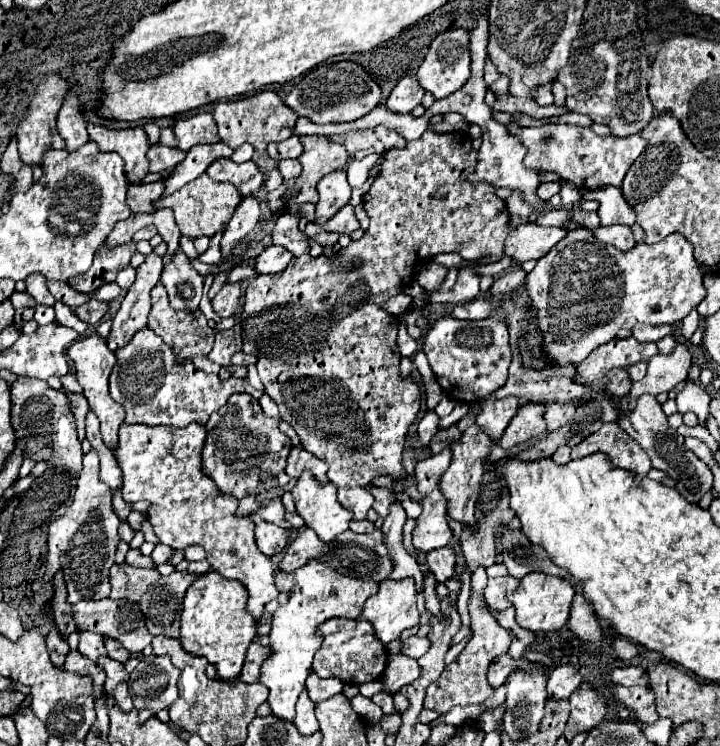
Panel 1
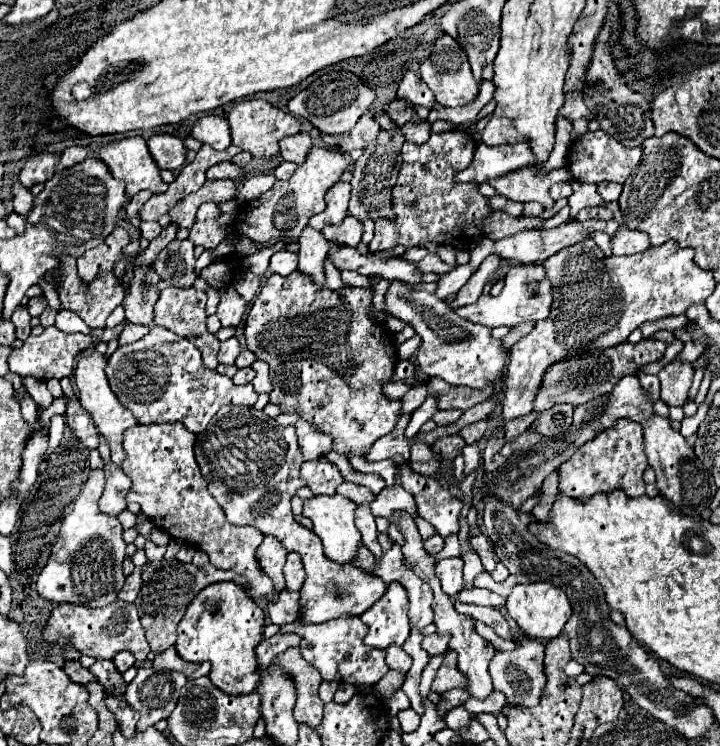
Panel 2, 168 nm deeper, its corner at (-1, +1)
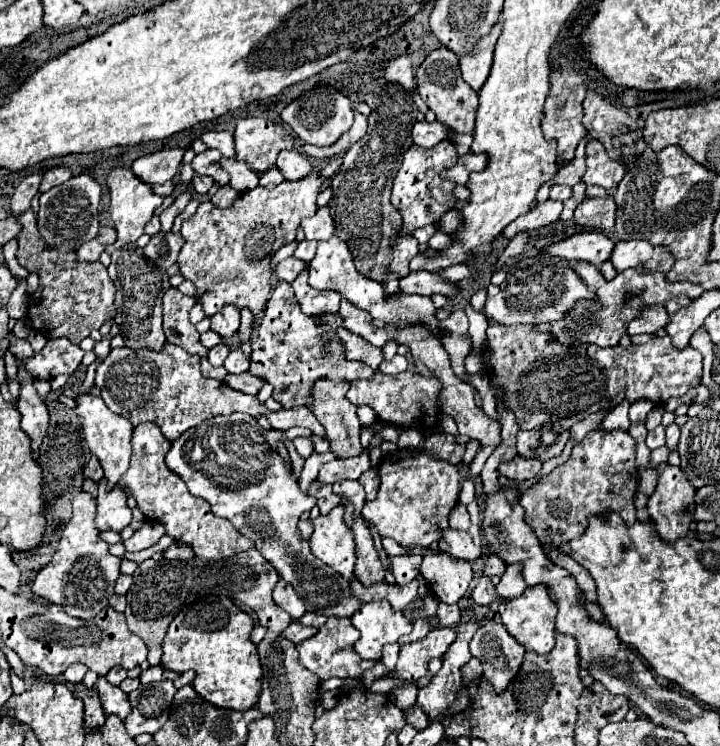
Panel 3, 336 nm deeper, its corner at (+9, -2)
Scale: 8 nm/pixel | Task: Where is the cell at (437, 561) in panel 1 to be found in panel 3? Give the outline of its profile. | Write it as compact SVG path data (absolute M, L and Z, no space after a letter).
M446 553L424 555L420 573L432 589L432 593L448 605L458 603L466 595L474 577L472 565L468 561L454 559Z

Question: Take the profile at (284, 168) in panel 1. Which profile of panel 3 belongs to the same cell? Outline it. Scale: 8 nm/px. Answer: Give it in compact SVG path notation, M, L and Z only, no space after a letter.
M274 167L274 169L268 169L268 171L264 171L262 175L260 175L260 185L262 187L268 187L268 189L274 189L276 185L280 185L284 181L284 177L282 177L282 173Z

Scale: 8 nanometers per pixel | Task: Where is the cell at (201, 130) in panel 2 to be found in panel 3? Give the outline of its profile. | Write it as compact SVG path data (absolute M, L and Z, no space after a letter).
M230 131L204 133L200 139L202 139L210 149L222 151L224 157L234 157L234 135L232 135Z

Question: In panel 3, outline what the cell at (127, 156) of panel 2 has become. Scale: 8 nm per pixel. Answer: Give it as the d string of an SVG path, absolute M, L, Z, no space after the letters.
M114 169L108 175L108 187L110 187L110 217L114 221L117 231L117 240L114 244L106 247L105 251L112 254L116 249L120 249L129 243L134 243L142 233L146 223L152 219L154 209L162 205L162 197L152 191L146 183L142 183L130 169Z

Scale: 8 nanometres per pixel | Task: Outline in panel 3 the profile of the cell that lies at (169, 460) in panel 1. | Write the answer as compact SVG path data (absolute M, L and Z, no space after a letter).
M140 423L138 427L134 427L132 459L128 471L120 479L120 485L132 489L132 495L138 501L138 509L144 513L144 517L150 521L164 523L166 533L176 541L190 545L200 559L230 557L238 551L246 551L254 547L250 539L238 535L238 531L230 521L216 517L204 499L190 495L186 483L178 475L174 475L164 463L168 449L170 449L170 441L162 439L162 433L154 423Z

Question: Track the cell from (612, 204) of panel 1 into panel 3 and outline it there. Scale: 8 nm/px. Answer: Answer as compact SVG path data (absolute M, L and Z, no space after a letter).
M590 231L590 233L578 233L562 243L552 243L546 247L550 255L568 259L568 261L586 261L596 267L600 267L604 261L610 259L614 249L614 243L608 235L602 231Z

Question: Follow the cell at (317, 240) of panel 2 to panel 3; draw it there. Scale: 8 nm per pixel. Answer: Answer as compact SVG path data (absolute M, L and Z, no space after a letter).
M308 271L298 275L296 281L292 283L292 287L294 287L296 299L306 315L316 317L316 315L326 315L326 313L338 313L342 297L338 297L334 291L312 289L308 285Z

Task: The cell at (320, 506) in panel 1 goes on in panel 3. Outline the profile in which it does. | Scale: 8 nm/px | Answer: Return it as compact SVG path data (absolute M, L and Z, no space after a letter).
M338 505L328 515L320 515L314 519L314 535L310 539L312 553L330 565L336 573L340 573L344 579L354 579L354 535L346 527L344 519L344 505Z

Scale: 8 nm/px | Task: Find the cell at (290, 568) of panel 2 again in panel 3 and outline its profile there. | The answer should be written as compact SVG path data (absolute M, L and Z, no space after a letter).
M280 579L280 583L274 589L274 601L280 609L284 609L288 615L292 615L292 619L300 619L306 613L304 601L294 593L293 587L284 583L284 579Z

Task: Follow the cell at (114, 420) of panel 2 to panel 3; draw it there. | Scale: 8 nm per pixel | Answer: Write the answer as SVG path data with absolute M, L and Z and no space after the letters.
M88 393L78 397L78 407L76 413L82 421L84 427L84 439L88 443L88 449L92 451L94 457L98 457L102 469L104 469L104 477L108 481L108 487L116 487L120 477L126 473L128 469L128 461L132 455L132 445L130 445L130 435L134 431L134 425L130 423L130 419L112 413L104 401L100 397L92 397Z

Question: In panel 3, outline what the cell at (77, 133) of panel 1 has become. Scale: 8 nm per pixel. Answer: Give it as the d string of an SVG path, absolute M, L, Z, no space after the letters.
M54 167L54 169L50 169L50 171L46 171L44 173L44 179L42 179L42 183L40 183L40 193L44 193L44 191L48 191L48 189L52 189L52 187L56 187L56 185L62 185L66 179L70 179L72 177L72 171L68 169L68 167Z

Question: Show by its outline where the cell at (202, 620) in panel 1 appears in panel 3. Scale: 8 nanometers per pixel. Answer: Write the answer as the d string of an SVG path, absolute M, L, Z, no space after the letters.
M210 597L174 617L162 645L162 667L176 673L192 669L196 673L192 687L214 707L252 709L262 689L262 667L256 645L250 639L252 629L250 615L240 611L228 597Z

